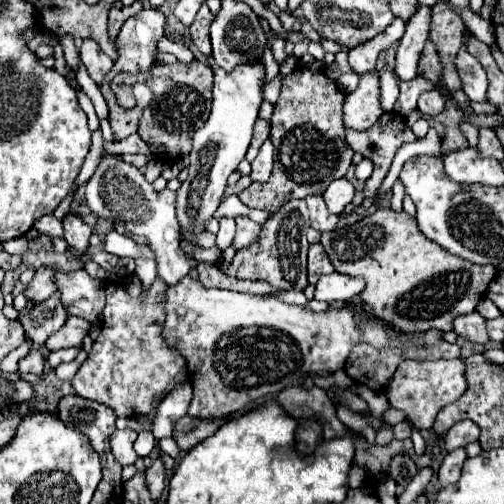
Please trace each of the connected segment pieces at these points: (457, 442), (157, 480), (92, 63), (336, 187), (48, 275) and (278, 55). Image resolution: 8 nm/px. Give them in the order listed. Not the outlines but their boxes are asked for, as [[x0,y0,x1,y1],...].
[[443,420,479,452],[145,460,165,502],[79,38,113,84],[323,178,355,214],[25,266,57,302],[271,36,287,64]]

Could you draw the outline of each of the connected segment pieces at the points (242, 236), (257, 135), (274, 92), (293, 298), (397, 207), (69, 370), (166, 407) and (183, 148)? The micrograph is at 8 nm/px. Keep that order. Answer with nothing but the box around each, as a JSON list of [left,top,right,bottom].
[[233,218,261,252],[245,118,269,162],[263,76,281,104],[271,290,307,306],[391,180,405,212],[54,349,87,382],[153,382,191,440],[135,60,211,158]]

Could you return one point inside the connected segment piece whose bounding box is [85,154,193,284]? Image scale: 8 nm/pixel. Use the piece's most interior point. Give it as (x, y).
(117, 192)

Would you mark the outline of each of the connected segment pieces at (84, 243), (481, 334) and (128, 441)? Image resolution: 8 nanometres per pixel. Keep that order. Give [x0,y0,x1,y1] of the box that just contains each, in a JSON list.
[[63,214,93,252],[453,312,491,344],[109,430,137,466]]

